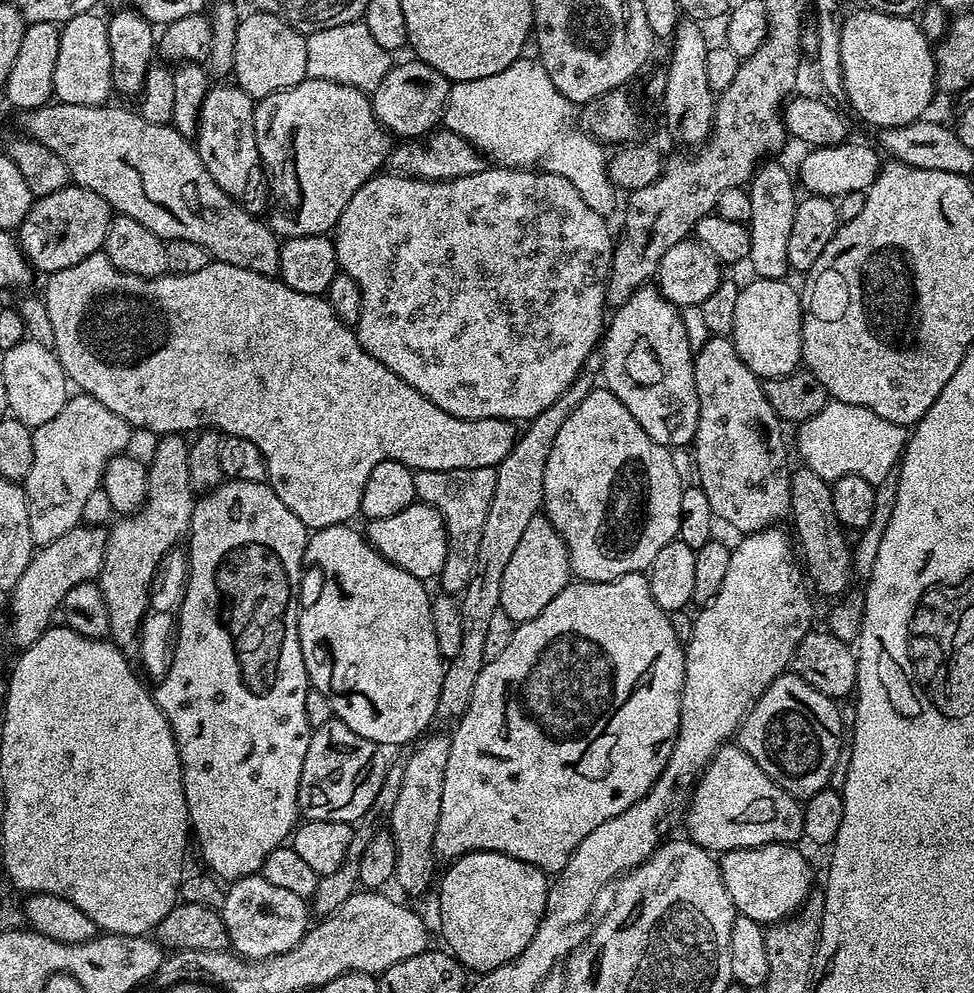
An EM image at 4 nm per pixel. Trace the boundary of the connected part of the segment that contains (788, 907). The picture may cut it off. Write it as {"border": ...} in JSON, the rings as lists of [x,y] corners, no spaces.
{"border":[[[767,844],[761,848],[743,848],[730,850],[719,857],[722,882],[726,882],[726,890],[734,902],[737,913],[746,918],[754,918],[754,922],[771,926],[800,911],[804,907],[812,888],[812,872],[808,869],[808,860],[799,852],[799,847],[790,844]]]}

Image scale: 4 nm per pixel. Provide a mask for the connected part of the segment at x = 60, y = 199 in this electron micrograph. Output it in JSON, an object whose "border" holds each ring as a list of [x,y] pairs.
{"border":[[[69,186],[39,197],[18,229],[18,243],[24,257],[37,273],[51,274],[75,266],[82,258],[101,251],[112,224],[114,209],[94,190]]]}

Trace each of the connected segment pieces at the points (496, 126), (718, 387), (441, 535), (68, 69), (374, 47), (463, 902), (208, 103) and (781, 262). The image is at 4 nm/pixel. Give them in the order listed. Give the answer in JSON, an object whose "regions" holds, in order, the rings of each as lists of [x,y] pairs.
{"regions":[[[[521,58],[514,61],[506,70],[498,70],[498,74],[490,74],[490,78],[474,78],[470,82],[455,82],[448,89],[448,101],[444,107],[443,127],[454,130],[466,142],[470,142],[484,153],[489,161],[505,168],[523,168],[553,172],[566,182],[574,185],[574,190],[586,198],[586,206],[600,216],[611,217],[616,208],[617,189],[612,186],[608,177],[608,160],[605,145],[589,136],[587,131],[578,123],[577,109],[550,82],[550,74],[540,64],[539,59]]],[[[709,335],[704,345],[699,345],[692,365],[694,382],[698,390],[698,430],[694,441],[696,448],[696,472],[700,475],[698,487],[706,494],[717,521],[725,520],[740,534],[761,532],[781,523],[780,519],[789,515],[790,467],[788,452],[784,449],[782,421],[776,411],[766,402],[761,377],[754,375],[750,366],[742,362],[738,350],[726,336]]],[[[417,502],[406,506],[402,514],[394,514],[394,518],[367,521],[366,535],[376,552],[382,554],[382,558],[406,570],[406,574],[414,574],[414,578],[419,580],[435,581],[446,562],[448,531],[442,514],[438,514],[438,510],[428,504]]],[[[96,10],[83,12],[67,20],[60,28],[58,62],[54,66],[52,95],[61,104],[98,108],[107,105],[108,96],[113,95],[108,21],[98,13]]],[[[362,22],[346,26],[330,26],[330,30],[309,32],[306,36],[306,70],[314,80],[329,80],[339,84],[349,84],[371,93],[386,78],[389,68],[394,63],[393,57],[374,38]]],[[[467,852],[465,856],[456,857],[447,867],[444,877],[441,880],[439,877],[438,880],[438,888],[440,884],[440,932],[444,935],[445,942],[448,943],[445,944],[447,951],[451,952],[469,973],[476,972],[475,974],[483,974],[498,966],[508,964],[512,960],[517,960],[522,954],[522,950],[526,950],[526,946],[530,946],[530,942],[542,922],[542,914],[546,910],[549,877],[540,868],[530,866],[530,862],[522,862],[518,858],[510,858],[506,854],[498,854],[497,852]]],[[[228,82],[217,83],[220,84],[217,88],[216,85],[209,87],[202,102],[200,127],[194,137],[196,152],[202,158],[210,178],[222,186],[226,195],[238,200],[247,212],[260,214],[266,208],[266,172],[254,138],[256,106],[252,97],[241,88],[224,83]]],[[[765,162],[756,169],[746,191],[750,198],[750,218],[746,222],[750,234],[747,263],[761,280],[782,280],[789,275],[786,250],[790,243],[790,226],[794,226],[794,210],[798,203],[794,176],[776,162]]]]}

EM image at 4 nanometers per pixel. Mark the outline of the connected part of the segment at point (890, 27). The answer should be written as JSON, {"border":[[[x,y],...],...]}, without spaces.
{"border":[[[863,10],[864,12],[856,12],[847,17],[842,26],[842,74],[844,75],[844,90],[846,100],[852,103],[852,108],[865,120],[868,124],[873,124],[876,130],[885,128],[893,128],[894,126],[906,126],[910,122],[921,119],[925,115],[924,112],[932,104],[932,95],[937,95],[936,86],[936,57],[934,55],[933,45],[922,34],[919,23],[912,18],[894,18],[890,14],[882,14],[871,10]]]}

